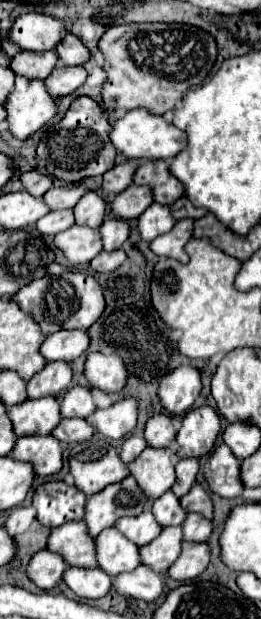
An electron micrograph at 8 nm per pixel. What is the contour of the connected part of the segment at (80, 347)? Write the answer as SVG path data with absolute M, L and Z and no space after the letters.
M60 330L56 334L46 336L44 346L40 346L40 354L46 360L64 360L72 362L88 348L88 334L82 330Z

